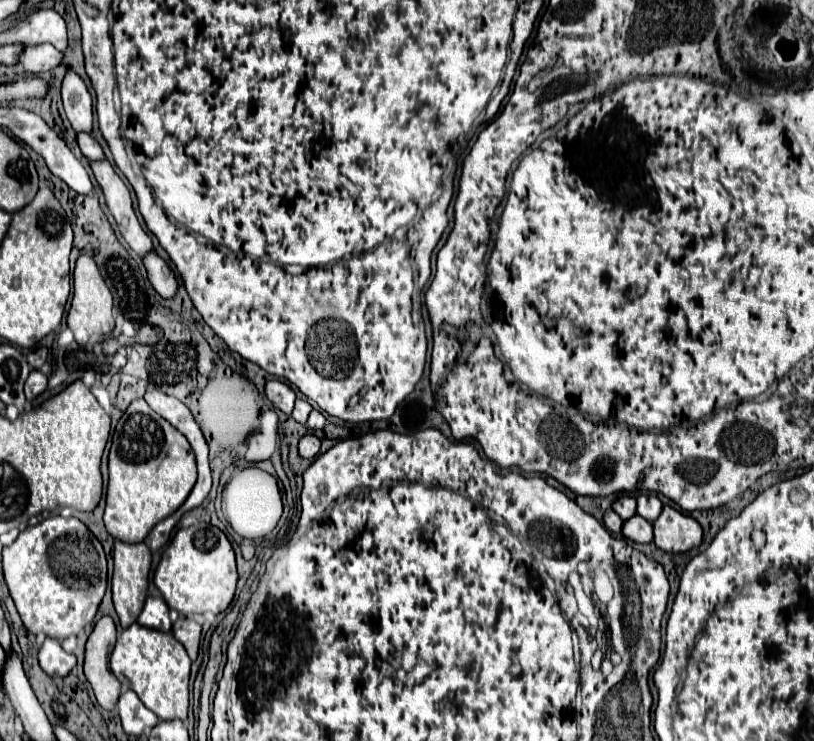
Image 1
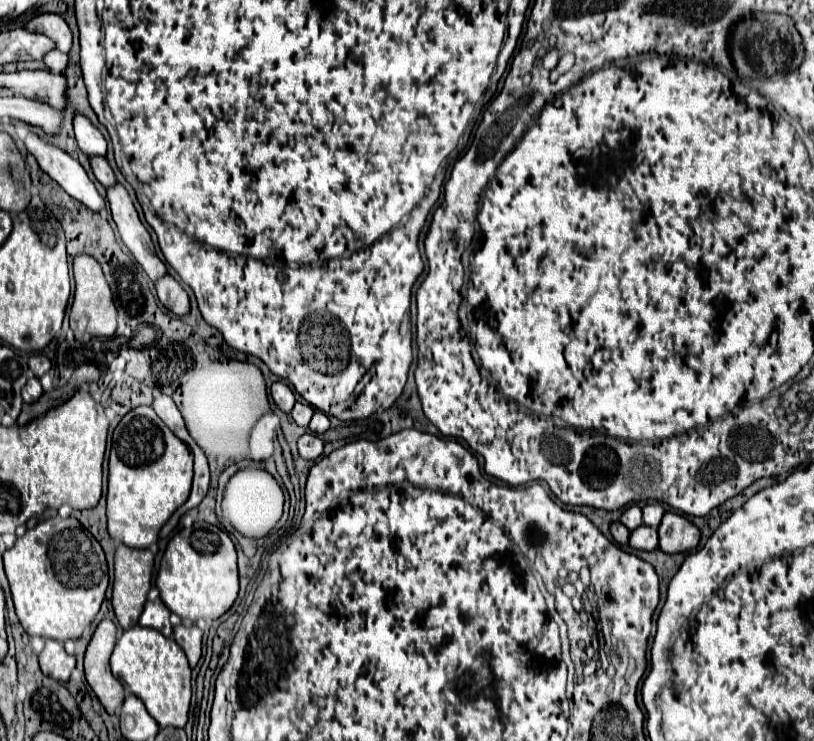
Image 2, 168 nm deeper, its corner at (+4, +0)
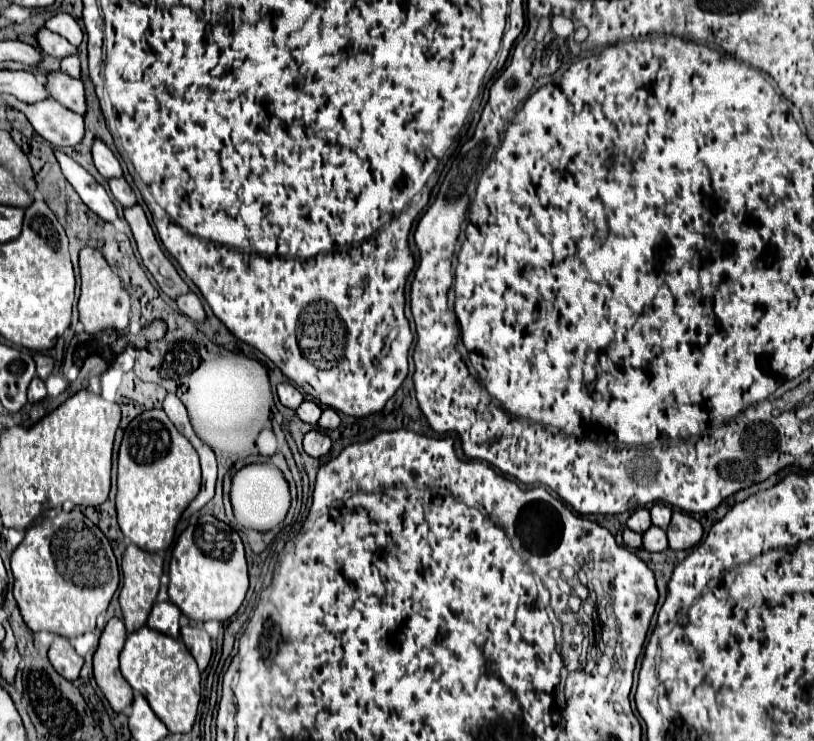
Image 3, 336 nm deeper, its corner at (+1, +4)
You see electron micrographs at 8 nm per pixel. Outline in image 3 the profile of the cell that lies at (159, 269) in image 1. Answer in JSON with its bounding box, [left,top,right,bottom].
[175,293,205,321]

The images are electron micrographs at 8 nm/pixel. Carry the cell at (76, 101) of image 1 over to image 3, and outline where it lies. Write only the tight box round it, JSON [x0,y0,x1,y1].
[91,139,123,179]

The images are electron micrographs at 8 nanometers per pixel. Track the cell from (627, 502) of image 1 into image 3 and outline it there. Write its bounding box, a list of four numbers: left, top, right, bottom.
[627,507,651,533]

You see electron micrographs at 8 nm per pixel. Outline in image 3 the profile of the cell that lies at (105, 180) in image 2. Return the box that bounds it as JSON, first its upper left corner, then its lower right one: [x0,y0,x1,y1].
[107,177,135,207]

